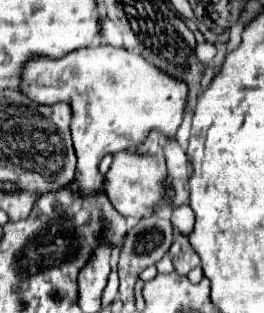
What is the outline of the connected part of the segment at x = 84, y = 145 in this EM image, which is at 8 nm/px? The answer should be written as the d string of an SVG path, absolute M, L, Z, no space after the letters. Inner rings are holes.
M111 45L83 47L61 59L33 57L25 65L19 89L37 103L49 105L65 101L71 105L71 137L77 153L77 173L69 187L75 197L105 193L105 175L99 173L99 163L107 153L137 147L151 129L157 129L165 137L173 137L183 121L187 99L183 81L161 73L141 55Z

